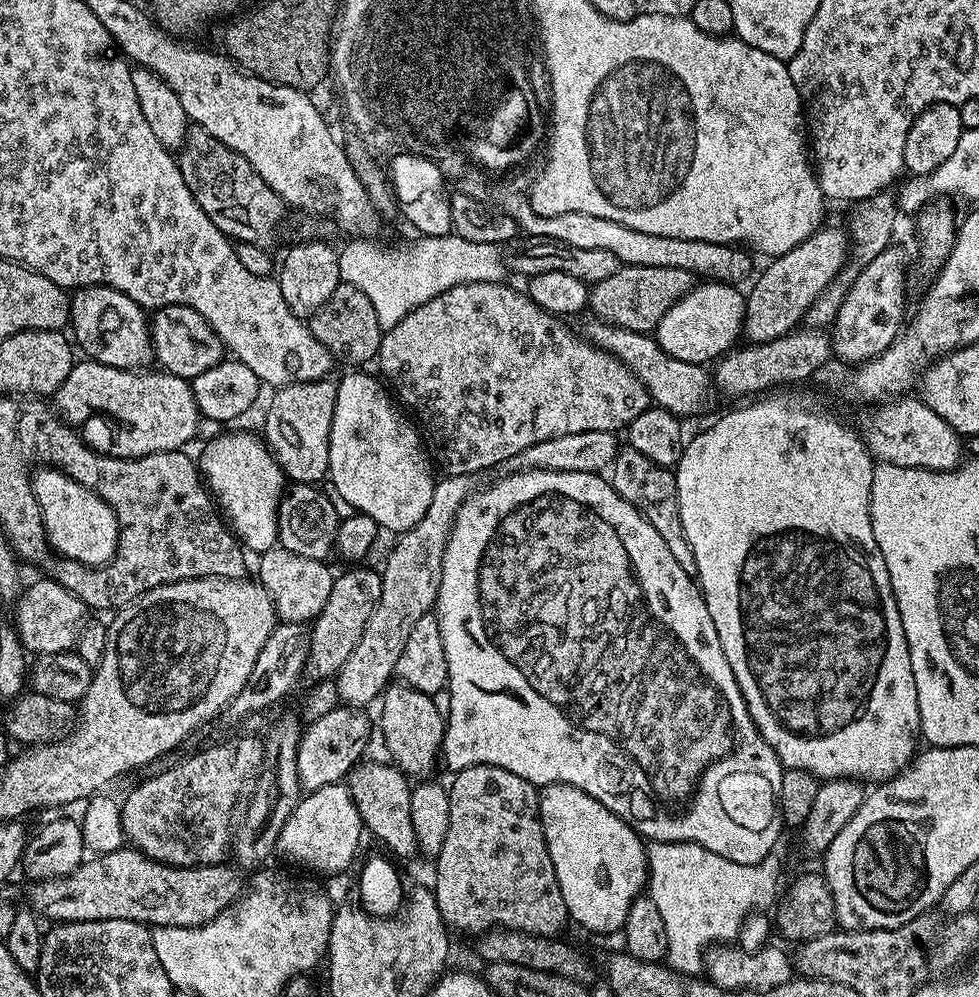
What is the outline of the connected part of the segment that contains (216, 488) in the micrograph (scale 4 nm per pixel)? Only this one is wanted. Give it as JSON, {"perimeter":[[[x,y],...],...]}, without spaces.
{"perimeter":[[[228,430],[221,431],[220,435],[215,436],[214,439],[207,441],[203,445],[204,449],[201,450],[200,456],[198,455],[198,467],[200,475],[211,495],[214,497],[215,503],[218,505],[219,511],[222,513],[225,521],[230,525],[235,537],[240,541],[241,545],[249,553],[259,554],[277,547],[278,537],[280,535],[280,502],[286,495],[286,477],[283,469],[280,468],[280,463],[276,461],[276,457],[272,455],[271,448],[259,435],[251,436],[248,432],[228,432]]]}

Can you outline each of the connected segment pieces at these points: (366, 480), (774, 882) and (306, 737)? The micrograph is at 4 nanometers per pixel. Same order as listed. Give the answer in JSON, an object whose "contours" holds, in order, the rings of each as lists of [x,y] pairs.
{"contours":[[[[362,370],[353,372],[356,373],[340,378],[337,383],[331,426],[334,442],[330,442],[328,476],[331,485],[355,511],[374,518],[381,529],[399,534],[417,525],[430,506],[436,484],[434,462],[421,431],[401,410],[385,383],[379,377],[376,379],[370,374],[362,373]]],[[[657,840],[649,843],[647,850],[646,892],[651,896],[654,906],[658,906],[658,914],[662,914],[662,923],[666,926],[666,963],[675,972],[691,977],[703,973],[704,954],[709,948],[735,941],[748,915],[771,909],[777,903],[781,891],[779,851],[773,850],[769,856],[762,858],[760,864],[739,864],[730,862],[730,858],[722,858],[722,854],[714,854],[714,850],[706,850],[706,846],[692,840]]],[[[340,704],[322,718],[309,723],[301,733],[298,750],[298,774],[305,791],[314,791],[326,785],[341,783],[361,761],[374,726],[365,709]]]]}

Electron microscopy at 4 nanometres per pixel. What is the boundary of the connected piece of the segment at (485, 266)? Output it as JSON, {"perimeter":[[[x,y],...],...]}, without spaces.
{"perimeter":[[[455,234],[417,235],[415,239],[397,248],[383,248],[370,238],[352,238],[345,248],[339,249],[341,281],[358,286],[358,290],[370,298],[381,330],[398,326],[406,314],[454,286],[466,282],[501,282],[507,277],[504,275],[509,275],[510,269],[501,245],[466,242],[466,238]]]}

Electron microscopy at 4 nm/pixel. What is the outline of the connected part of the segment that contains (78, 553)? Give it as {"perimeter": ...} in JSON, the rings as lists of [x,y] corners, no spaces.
{"perimeter":[[[41,467],[32,477],[34,498],[40,507],[44,532],[51,551],[66,560],[82,562],[91,568],[103,568],[114,558],[120,541],[120,527],[114,510],[86,486],[59,468]]]}

